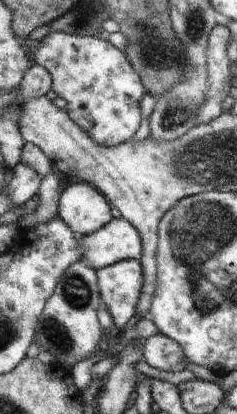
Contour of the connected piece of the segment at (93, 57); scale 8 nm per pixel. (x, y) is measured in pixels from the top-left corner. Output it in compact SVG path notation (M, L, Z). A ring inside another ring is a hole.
M50 32L38 48L33 47L32 55L34 62L51 74L51 90L66 100L68 116L92 140L106 147L131 140L140 127L140 102L145 88L125 53L100 37Z

